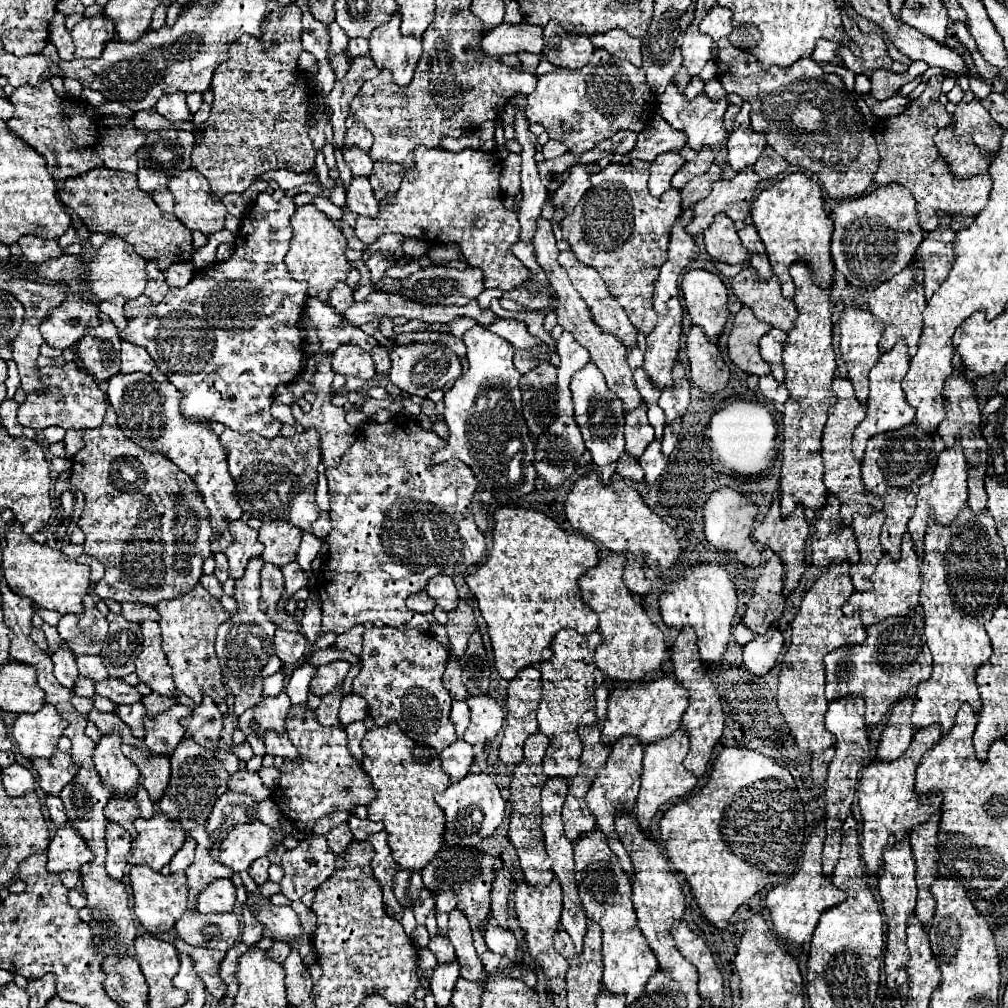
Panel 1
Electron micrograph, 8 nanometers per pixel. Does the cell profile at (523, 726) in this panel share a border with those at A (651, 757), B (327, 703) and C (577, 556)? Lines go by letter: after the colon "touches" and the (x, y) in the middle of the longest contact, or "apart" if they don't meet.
A: apart
B: apart
C: touches (522, 668)

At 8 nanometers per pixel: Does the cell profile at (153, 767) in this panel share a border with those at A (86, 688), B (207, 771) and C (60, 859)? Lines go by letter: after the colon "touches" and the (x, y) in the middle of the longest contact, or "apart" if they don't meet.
A: apart
B: touches (169, 779)
C: apart

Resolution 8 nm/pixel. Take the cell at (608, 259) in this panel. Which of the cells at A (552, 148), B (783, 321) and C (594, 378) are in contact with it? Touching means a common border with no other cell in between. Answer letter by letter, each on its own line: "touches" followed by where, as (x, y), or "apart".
A: apart
B: apart
C: apart

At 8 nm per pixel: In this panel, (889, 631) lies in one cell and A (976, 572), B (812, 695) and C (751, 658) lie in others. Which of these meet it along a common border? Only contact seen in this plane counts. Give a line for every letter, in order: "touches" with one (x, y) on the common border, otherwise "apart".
A: touches (928, 647)
B: touches (830, 652)
C: apart

